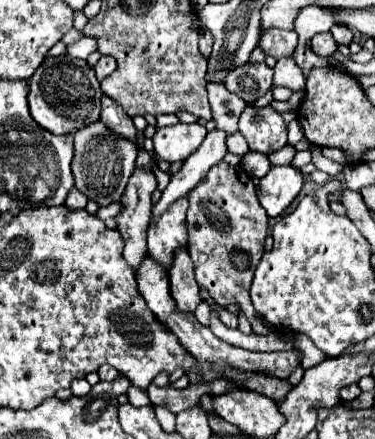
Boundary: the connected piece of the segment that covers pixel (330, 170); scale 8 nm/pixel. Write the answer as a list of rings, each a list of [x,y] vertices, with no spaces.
[[[312,145],[310,152],[312,155],[315,155],[317,153],[317,159],[312,159],[312,163],[317,169],[326,172],[331,177],[334,177],[343,171],[343,166],[323,156],[320,147],[317,147],[316,149],[316,147]]]

